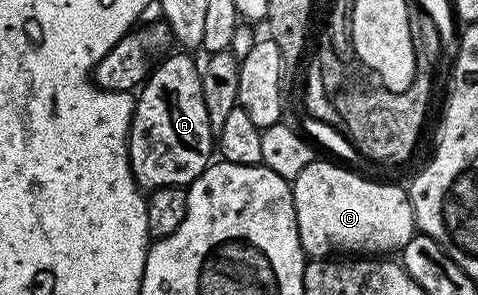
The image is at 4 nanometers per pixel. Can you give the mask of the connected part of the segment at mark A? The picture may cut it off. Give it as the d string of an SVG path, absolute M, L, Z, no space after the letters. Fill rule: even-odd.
M170 53L154 66L150 71L148 79L145 80L140 88L141 96L136 96L133 104L133 120L129 126L129 168L135 177L138 187L142 189L152 189L155 187L185 187L194 183L199 176L209 168L209 164L215 155L215 132L211 121L207 117L207 105L203 102L203 85L201 84L201 67L192 59L192 54L181 53L185 55L177 55L178 53Z

